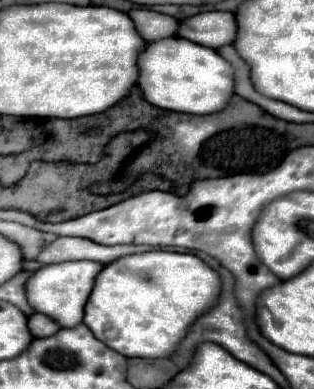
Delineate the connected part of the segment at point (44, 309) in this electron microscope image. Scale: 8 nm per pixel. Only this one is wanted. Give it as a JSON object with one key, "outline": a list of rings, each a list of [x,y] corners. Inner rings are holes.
{"outline":[[[66,261],[58,265],[44,265],[36,269],[26,281],[26,299],[36,313],[54,319],[62,329],[72,329],[82,323],[86,299],[94,287],[94,279],[104,265],[94,261]]]}

